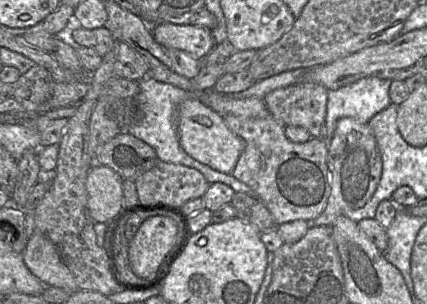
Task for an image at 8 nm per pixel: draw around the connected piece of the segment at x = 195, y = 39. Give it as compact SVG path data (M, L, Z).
M166 22L153 25L151 32L161 46L185 51L197 59L205 58L216 45L211 29L206 26Z

